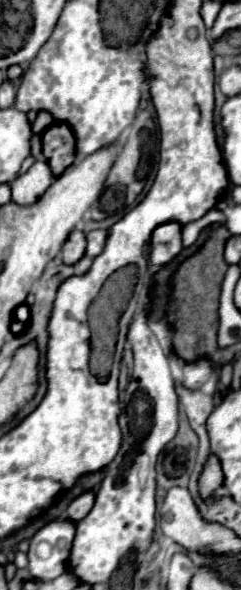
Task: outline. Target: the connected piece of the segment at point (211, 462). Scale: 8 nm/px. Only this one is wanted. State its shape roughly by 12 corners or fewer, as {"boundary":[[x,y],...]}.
{"boundary":[[209,455],[199,475],[199,495],[211,501],[223,487],[217,455]]}

